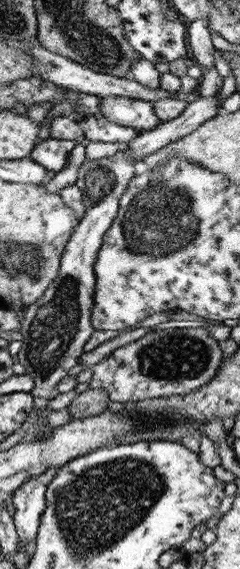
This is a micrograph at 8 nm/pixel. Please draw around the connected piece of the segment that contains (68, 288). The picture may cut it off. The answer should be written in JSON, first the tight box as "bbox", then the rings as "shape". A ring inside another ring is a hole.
{"bbox":[16,143,134,443],"shape":[[[120,143],[115,155],[84,162],[78,169],[76,185],[80,189],[82,189],[84,173],[84,191],[80,191],[83,214],[64,246],[55,278],[48,284],[42,295],[24,309],[23,320],[18,329],[22,339],[20,339],[21,345],[16,361],[24,367],[23,374],[32,378],[34,389],[29,393],[31,397],[44,400],[40,407],[33,409],[36,411],[38,432],[34,432],[34,436],[30,436],[30,440],[25,441],[32,441],[32,443],[44,441],[52,433],[54,428],[50,428],[44,422],[44,417],[50,411],[54,413],[54,410],[48,408],[48,401],[60,395],[56,392],[55,386],[62,378],[67,377],[68,370],[78,363],[80,355],[84,352],[82,346],[94,331],[90,323],[95,290],[93,263],[102,236],[116,213],[119,197],[134,175],[134,160],[125,153],[126,150],[127,144]]]}

